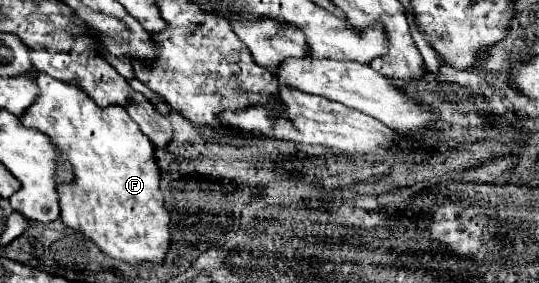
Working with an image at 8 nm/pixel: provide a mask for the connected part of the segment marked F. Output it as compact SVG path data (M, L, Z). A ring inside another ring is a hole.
M39 73L39 101L19 121L27 127L33 127L47 137L51 137L67 161L73 165L75 183L73 185L61 185L59 187L59 205L61 205L61 221L75 231L81 231L85 237L89 237L107 257L125 261L125 263L163 263L165 255L171 245L171 215L165 209L165 199L159 189L159 175L161 169L153 155L153 145L147 139L147 135L139 129L139 125L129 117L125 109L119 107L107 107L99 109L83 89L77 89L77 85L57 81L53 77L47 77L45 73Z

